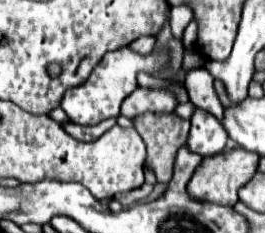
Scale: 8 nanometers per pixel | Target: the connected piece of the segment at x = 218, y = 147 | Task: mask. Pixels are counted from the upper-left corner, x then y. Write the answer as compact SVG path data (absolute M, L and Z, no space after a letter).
M197 109L191 117L191 131L185 147L201 157L217 155L227 143L227 133L221 123L207 111Z

